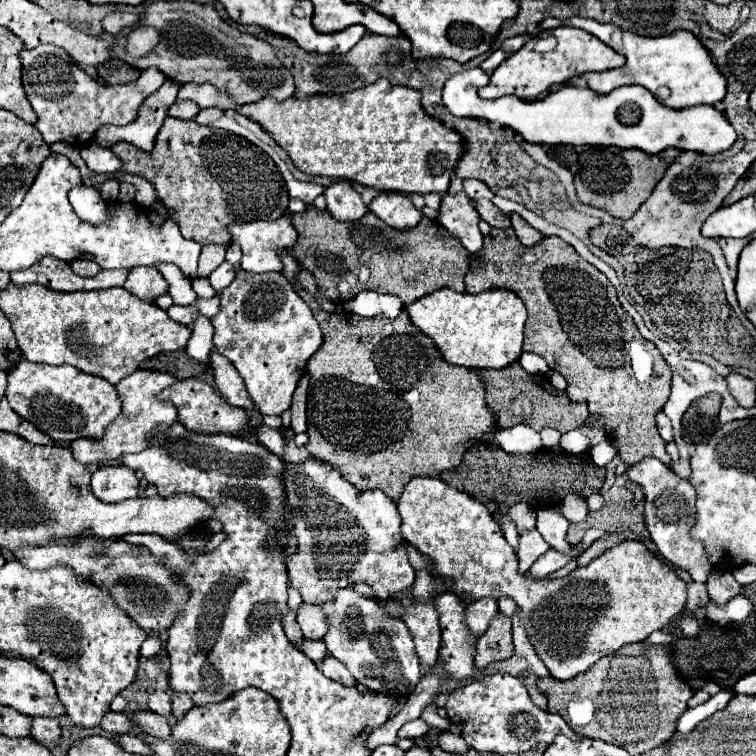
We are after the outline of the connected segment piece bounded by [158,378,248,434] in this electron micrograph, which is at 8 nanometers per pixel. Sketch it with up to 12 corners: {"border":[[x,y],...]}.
{"border":[[176,382],[158,398],[192,432],[238,434],[244,410],[210,384]]}

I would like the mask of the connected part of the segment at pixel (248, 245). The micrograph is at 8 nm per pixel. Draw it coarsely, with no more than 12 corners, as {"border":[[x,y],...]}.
{"border":[[290,214],[278,220],[230,224],[242,250],[241,266],[280,272],[278,249],[298,238]]}

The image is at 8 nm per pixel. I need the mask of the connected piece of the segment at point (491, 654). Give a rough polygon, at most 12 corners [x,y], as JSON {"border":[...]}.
{"border":[[498,614],[476,642],[476,666],[514,652],[510,618]]}

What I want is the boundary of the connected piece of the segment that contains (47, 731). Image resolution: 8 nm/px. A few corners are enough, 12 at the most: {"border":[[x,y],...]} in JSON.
{"border":[[32,718],[32,736],[46,746],[62,736],[56,718]]}

